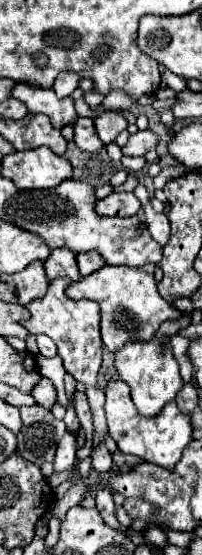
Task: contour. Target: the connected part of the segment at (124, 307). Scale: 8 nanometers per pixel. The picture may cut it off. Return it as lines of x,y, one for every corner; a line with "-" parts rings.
106,265
82,277
76,283
70,283
66,295
70,299
94,299
102,309
102,341
110,351
118,351
126,341
146,341
152,339
160,323
168,319
180,319
182,313
160,299
156,281
154,281
156,265
144,267
124,267
124,265

